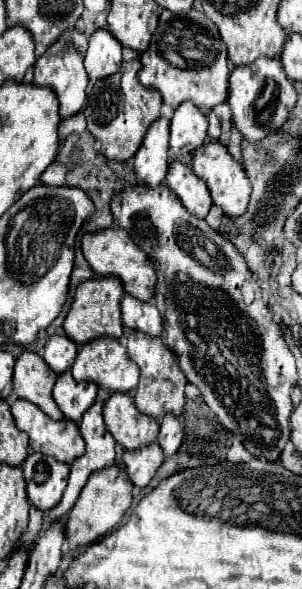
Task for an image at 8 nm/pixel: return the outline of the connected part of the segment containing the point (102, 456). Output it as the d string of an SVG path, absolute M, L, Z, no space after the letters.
M96 400L96 402L86 410L86 414L84 414L84 418L82 418L82 422L80 422L80 430L82 430L82 436L84 436L84 440L86 440L86 454L80 456L80 458L76 458L76 462L72 464L72 468L70 468L70 478L68 478L68 486L66 486L66 490L64 490L64 496L62 496L60 504L58 504L54 510L50 510L50 520L60 520L60 518L64 518L64 516L72 510L76 498L80 496L80 490L84 488L88 476L90 476L94 470L100 470L100 468L104 468L104 466L112 466L112 464L114 464L114 456L116 456L114 446L116 446L116 440L110 436L110 432L106 432L106 424L104 424L102 410L104 410L104 400Z

